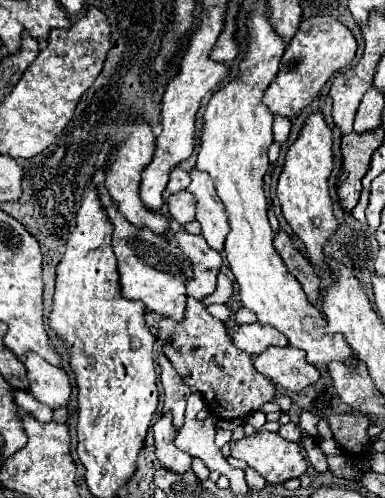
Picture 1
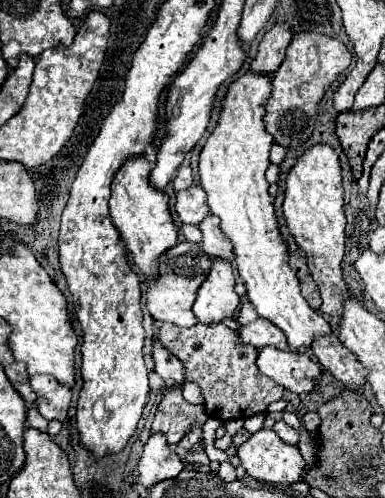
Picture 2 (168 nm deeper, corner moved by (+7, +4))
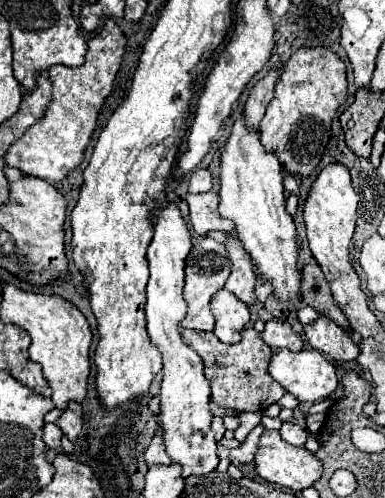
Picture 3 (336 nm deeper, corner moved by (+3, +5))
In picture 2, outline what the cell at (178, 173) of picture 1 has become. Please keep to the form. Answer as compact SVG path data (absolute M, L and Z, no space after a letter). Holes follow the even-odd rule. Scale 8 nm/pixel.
M183 164L183 166L177 170L177 176L175 176L175 180L173 180L173 188L175 188L175 190L187 190L191 184L193 184L191 166Z

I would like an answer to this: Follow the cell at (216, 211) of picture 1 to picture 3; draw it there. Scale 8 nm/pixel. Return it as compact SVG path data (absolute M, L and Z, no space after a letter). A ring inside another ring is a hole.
M229 235L223 241L223 245L231 259L231 275L225 283L225 289L235 293L243 303L253 305L257 301L257 297L253 293L255 283L257 283L257 273L253 271L251 257L249 257L249 253L245 253L243 245L233 235Z

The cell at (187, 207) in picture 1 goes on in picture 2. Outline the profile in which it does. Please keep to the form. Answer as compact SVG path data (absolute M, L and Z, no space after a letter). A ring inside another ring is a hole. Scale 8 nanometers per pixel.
M191 186L189 190L177 192L175 212L183 224L201 224L211 214L205 204L205 190L201 186Z

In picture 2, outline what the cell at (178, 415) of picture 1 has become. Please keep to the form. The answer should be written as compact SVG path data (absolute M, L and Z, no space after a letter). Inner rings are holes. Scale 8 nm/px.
M165 390L163 400L161 400L157 414L153 418L151 432L153 434L161 432L165 436L167 444L175 446L185 436L185 430L189 430L189 426L193 422L205 424L207 418L209 416L207 416L205 408L189 404L181 396L181 390Z

